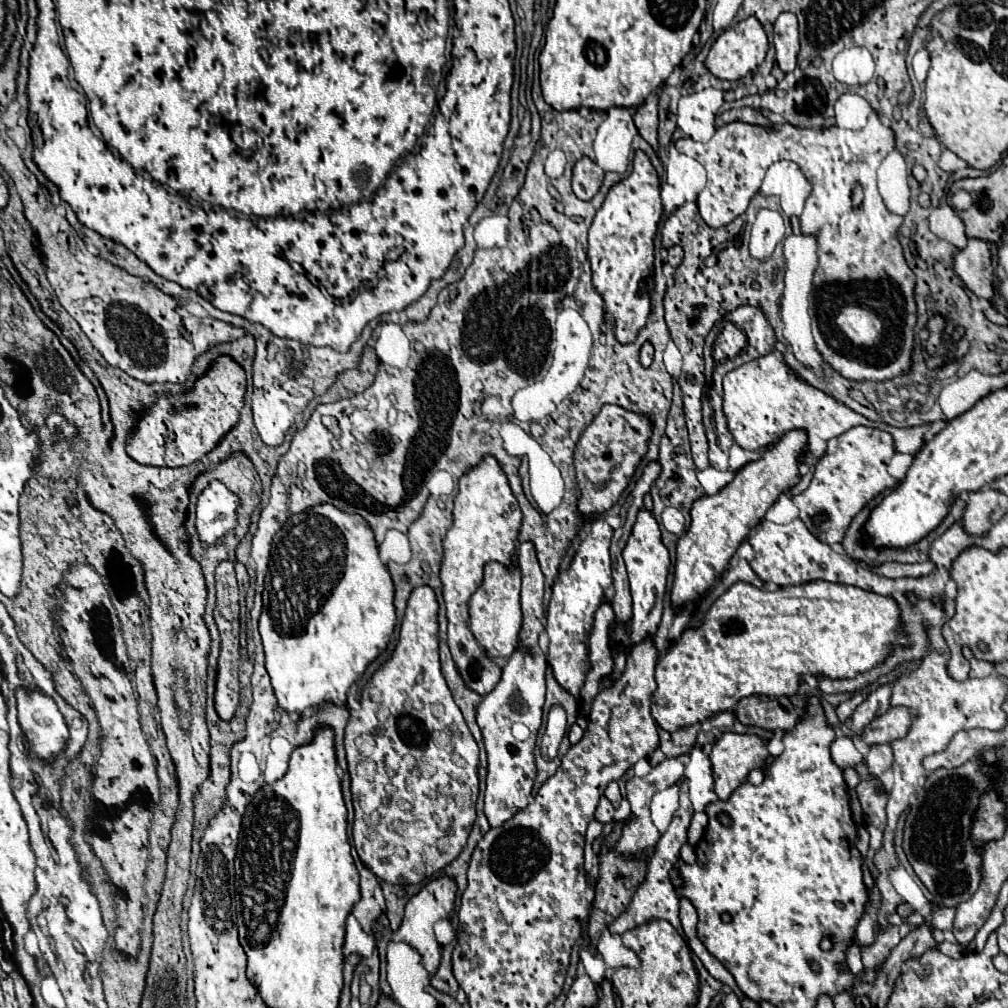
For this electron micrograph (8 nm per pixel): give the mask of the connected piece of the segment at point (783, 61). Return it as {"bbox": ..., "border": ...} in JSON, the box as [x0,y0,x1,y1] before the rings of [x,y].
{"bbox":[775,12,799,72],"border":[[[783,12],[775,20],[775,50],[777,50],[777,64],[783,72],[791,72],[797,67],[799,54],[799,24],[793,12]]]}

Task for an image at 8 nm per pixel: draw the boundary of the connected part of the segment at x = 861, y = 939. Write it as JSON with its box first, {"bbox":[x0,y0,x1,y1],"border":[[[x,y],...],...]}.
{"bbox":[857,916,875,946],"border":[[[863,916],[857,924],[857,942],[859,946],[867,946],[873,942],[873,930],[875,930],[875,922],[869,916]]]}

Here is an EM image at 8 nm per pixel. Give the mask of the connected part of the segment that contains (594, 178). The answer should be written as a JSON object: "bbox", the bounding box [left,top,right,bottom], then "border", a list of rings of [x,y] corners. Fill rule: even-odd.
{"bbox":[573,156,603,200],"border":[[[583,156],[573,166],[573,192],[581,200],[591,200],[603,182],[603,170],[589,158]]]}

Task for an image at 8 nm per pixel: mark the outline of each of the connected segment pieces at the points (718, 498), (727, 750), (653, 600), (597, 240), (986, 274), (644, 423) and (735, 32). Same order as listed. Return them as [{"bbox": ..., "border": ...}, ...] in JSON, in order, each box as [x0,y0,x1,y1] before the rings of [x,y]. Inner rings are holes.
[{"bbox":[671,430,807,608],"border":[[[789,430],[785,432],[777,444],[763,452],[763,456],[755,462],[745,464],[737,470],[735,478],[717,494],[699,498],[691,508],[691,526],[685,536],[677,542],[677,562],[675,562],[675,578],[671,590],[673,608],[683,608],[689,602],[697,602],[705,596],[709,588],[721,578],[727,570],[729,560],[735,556],[741,542],[747,540],[747,534],[753,526],[761,522],[765,512],[773,506],[773,502],[793,488],[799,482],[799,458],[803,456],[807,446],[805,430]]]},{"bbox":[711,732,769,800],"border":[[[723,732],[715,742],[711,754],[715,792],[721,800],[745,782],[747,774],[755,768],[763,768],[769,758],[767,744],[757,734]]]},{"bbox":[623,508,669,644],"border":[[[641,508],[637,514],[637,522],[631,530],[631,536],[623,548],[623,560],[627,566],[631,596],[633,596],[633,618],[631,618],[631,644],[641,642],[645,636],[655,634],[661,614],[663,614],[663,596],[669,574],[669,550],[661,540],[661,528],[651,510]]]},{"bbox":[587,150,663,344],"border":[[[635,150],[633,172],[611,186],[603,206],[589,228],[587,258],[593,270],[593,286],[605,300],[605,310],[615,320],[615,338],[623,344],[637,338],[649,314],[649,296],[637,298],[639,280],[653,270],[653,238],[663,214],[659,198],[659,176],[643,150]]]},{"bbox":[953,238,995,300],"border":[[[971,238],[967,246],[955,256],[953,268],[975,296],[993,300],[995,288],[993,288],[991,252],[983,240]]]},{"bbox":[575,406,653,520],"border":[[[603,406],[601,412],[581,434],[575,448],[575,472],[579,486],[577,512],[583,520],[607,512],[621,498],[635,468],[647,452],[653,434],[653,420],[647,414],[635,414],[621,406]]]},{"bbox":[705,18,767,80],"border":[[[747,18],[747,20],[741,20],[737,22],[735,26],[727,28],[711,46],[709,54],[707,54],[707,60],[705,60],[705,66],[707,70],[721,78],[721,80],[741,80],[743,76],[747,76],[749,72],[757,70],[757,66],[765,60],[765,54],[767,54],[767,34],[763,30],[763,26],[759,24],[757,18]]]}]

